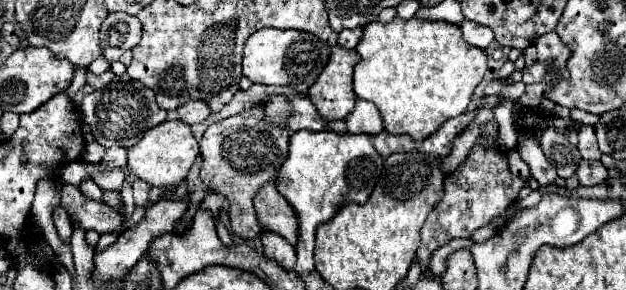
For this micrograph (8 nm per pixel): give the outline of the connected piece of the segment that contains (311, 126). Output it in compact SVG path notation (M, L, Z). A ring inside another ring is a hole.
M292 96L292 106L294 106L294 116L290 118L290 132L298 132L298 130L330 130L336 134L344 134L346 132L346 122L344 120L334 120L334 122L326 122L324 118L320 118L320 114L316 112L314 104L308 98L300 98L300 96Z

